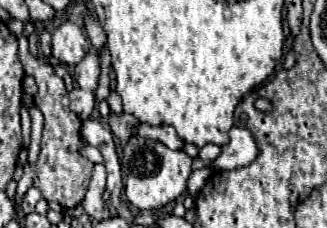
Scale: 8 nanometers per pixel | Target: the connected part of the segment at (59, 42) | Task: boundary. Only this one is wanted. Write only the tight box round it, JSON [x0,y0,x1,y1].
[52,21,86,65]

